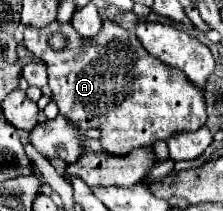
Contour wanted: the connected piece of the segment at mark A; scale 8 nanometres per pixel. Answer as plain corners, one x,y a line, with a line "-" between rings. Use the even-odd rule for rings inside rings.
104,20
100,34
92,42
82,40
72,24
52,22
42,30
24,28
24,46
32,54
40,56
48,66
48,86
52,90
52,100
60,108
60,114
68,116
68,120
80,128
80,134
84,134
88,128
100,128
100,140
90,140
84,136
84,152
108,152
114,156
126,156
134,148
148,148
158,140
168,140
180,132
196,132
206,124
206,100
202,90
196,88
184,76
184,72
178,72
176,68
170,68
148,54
134,34
126,32
110,20
-
52,34
62,34
66,38
66,48
54,50
48,44

